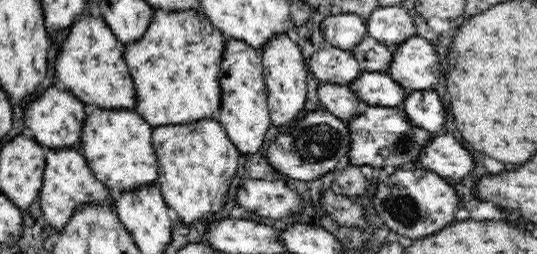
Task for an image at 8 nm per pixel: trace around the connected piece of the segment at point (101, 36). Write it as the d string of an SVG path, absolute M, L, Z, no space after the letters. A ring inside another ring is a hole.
M79 17L70 27L66 42L56 59L56 79L66 86L86 105L89 110L96 107L102 110L134 110L137 95L129 67L124 59L124 50L101 17Z

